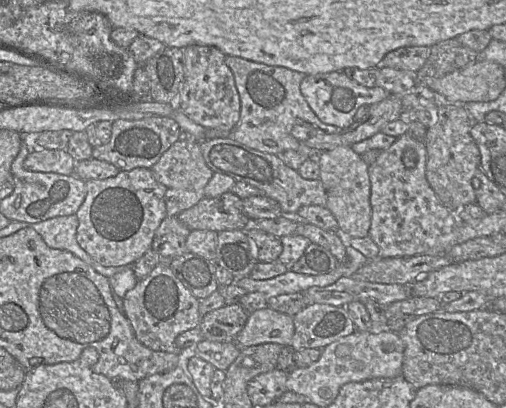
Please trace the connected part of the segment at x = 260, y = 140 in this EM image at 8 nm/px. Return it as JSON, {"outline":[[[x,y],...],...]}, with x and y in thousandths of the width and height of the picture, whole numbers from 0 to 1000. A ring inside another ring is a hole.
{"outline":[[[447,137],[447,159],[460,179],[464,208],[474,238],[474,294],[457,326],[468,348],[514,373],[551,380],[581,368],[628,387],[636,370],[607,360],[575,331],[585,301],[609,299],[644,326],[664,326],[674,316],[634,299],[595,230],[593,206],[599,179],[553,162],[530,162],[466,137]]]}

